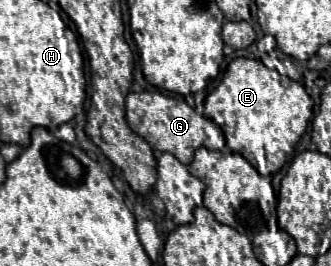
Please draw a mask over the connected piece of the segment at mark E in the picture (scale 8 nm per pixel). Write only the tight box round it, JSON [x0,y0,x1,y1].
[205,58,313,176]

